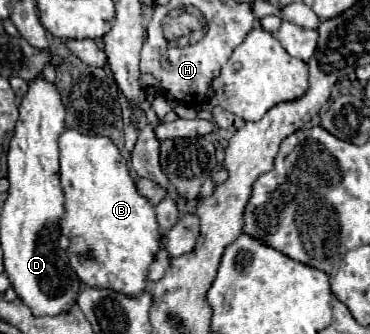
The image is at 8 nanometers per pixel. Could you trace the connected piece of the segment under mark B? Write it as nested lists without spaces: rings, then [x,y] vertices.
[[[65,129],[59,137],[59,181],[65,191],[65,213],[61,217],[61,235],[69,239],[67,257],[77,277],[89,287],[109,287],[125,295],[139,295],[147,287],[147,267],[159,251],[161,229],[155,219],[155,207],[137,191],[129,175],[127,161],[109,137],[85,135],[77,129]]]

